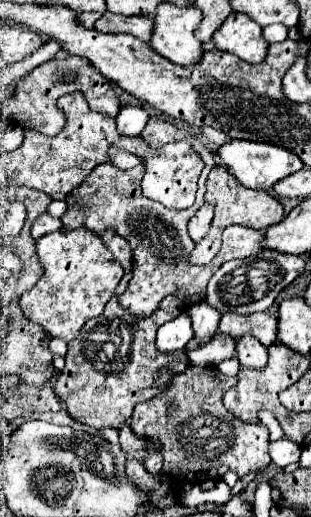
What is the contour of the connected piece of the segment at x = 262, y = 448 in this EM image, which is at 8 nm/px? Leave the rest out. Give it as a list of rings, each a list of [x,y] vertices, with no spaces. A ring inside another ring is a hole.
[[[190,366],[184,374],[174,376],[170,388],[166,394],[158,396],[158,400],[138,404],[134,408],[130,428],[140,438],[152,438],[160,442],[160,452],[164,456],[164,472],[178,480],[178,482],[204,482],[204,480],[218,480],[228,470],[234,470],[240,478],[248,472],[260,472],[270,464],[268,454],[268,428],[262,424],[246,424],[238,418],[234,418],[222,404],[224,394],[236,384],[234,376],[222,376],[216,368],[198,368]],[[168,404],[178,404],[178,410],[174,414],[168,414]]]

